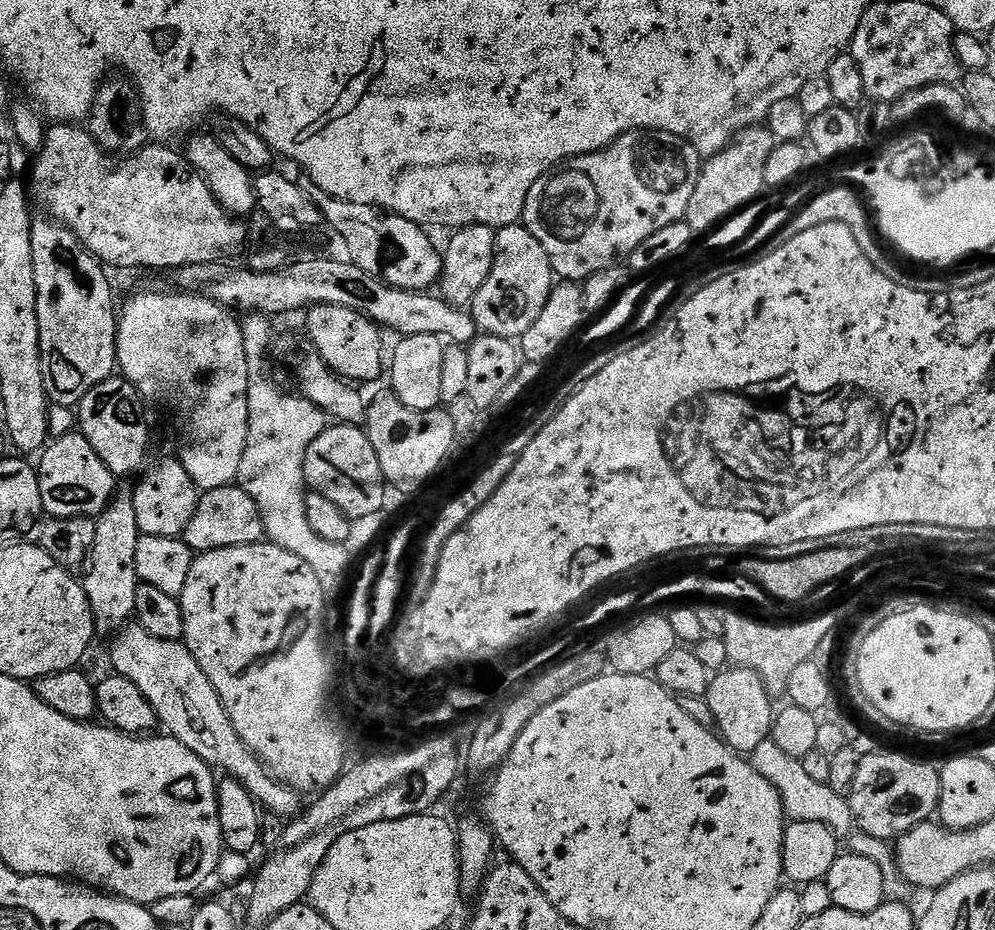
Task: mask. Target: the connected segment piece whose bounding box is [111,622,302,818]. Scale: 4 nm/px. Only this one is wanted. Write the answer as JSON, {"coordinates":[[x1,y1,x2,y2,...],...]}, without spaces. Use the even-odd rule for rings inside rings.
{"coordinates":[[139,622,129,623,115,633,112,644,112,664,115,675,126,678,142,690,146,702,154,706,159,727,173,736,182,746,194,750,213,769,240,780,242,786,256,799,261,809,273,816,292,818,301,811,301,793,276,779,264,763,238,738,238,730,230,722,210,678,202,674,202,666,179,640,154,638],[221,768,221,769,220,769],[268,808,268,809,267,809]]}

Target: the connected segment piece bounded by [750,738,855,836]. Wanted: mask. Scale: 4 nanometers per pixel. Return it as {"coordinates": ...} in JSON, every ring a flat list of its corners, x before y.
{"coordinates":[[771,738,763,740,750,753,750,763,778,790,782,798,784,813,791,821,820,822,830,826,832,832,838,836,843,836,843,834,846,836,853,831,855,820,847,797,836,794,828,784,811,779,801,760,783,752]]}

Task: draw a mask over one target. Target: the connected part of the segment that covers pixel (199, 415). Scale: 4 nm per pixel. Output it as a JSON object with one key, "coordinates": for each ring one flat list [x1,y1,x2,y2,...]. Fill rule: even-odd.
{"coordinates":[[136,292,128,301,123,301,122,311,118,316,118,339,116,341,116,359,119,371,124,379,130,381,140,392,140,396,149,405,157,404,165,408,170,415,176,419,176,428,184,437,180,440,180,453,178,459,190,478,201,493,210,490,218,490,227,484,236,484,236,475,242,466,242,454,246,454,246,438,248,437,248,386,250,377,248,375,248,359,246,358,246,346,244,335,240,329,241,321,229,309,222,307,218,302,201,296,199,292]]}

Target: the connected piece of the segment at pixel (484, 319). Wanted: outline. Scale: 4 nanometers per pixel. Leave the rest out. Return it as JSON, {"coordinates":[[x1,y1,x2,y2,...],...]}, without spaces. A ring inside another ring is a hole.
{"coordinates":[[523,223,499,229,496,234,494,266,490,266,490,278,482,282,482,290,478,290,470,305,477,329,486,336,515,341,526,334,530,326,534,326,553,287,554,273,542,242,538,242,538,238,534,238,534,234,530,234]]}

